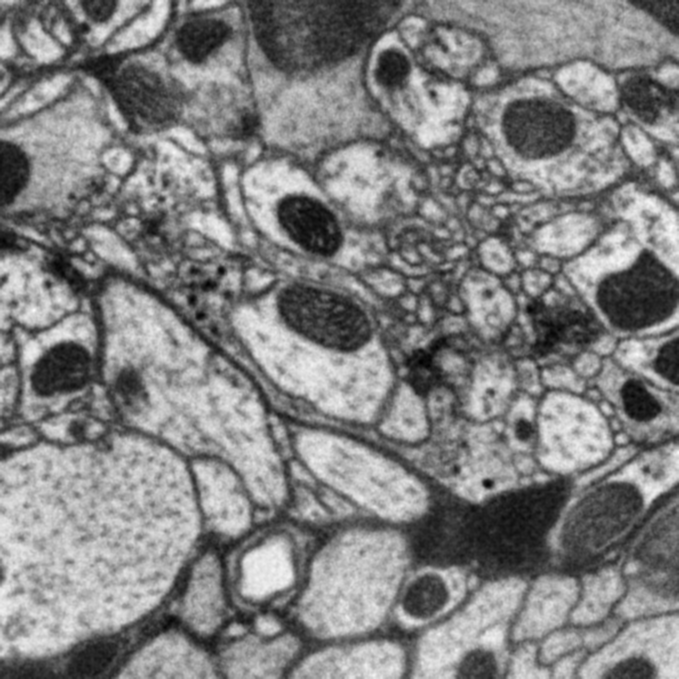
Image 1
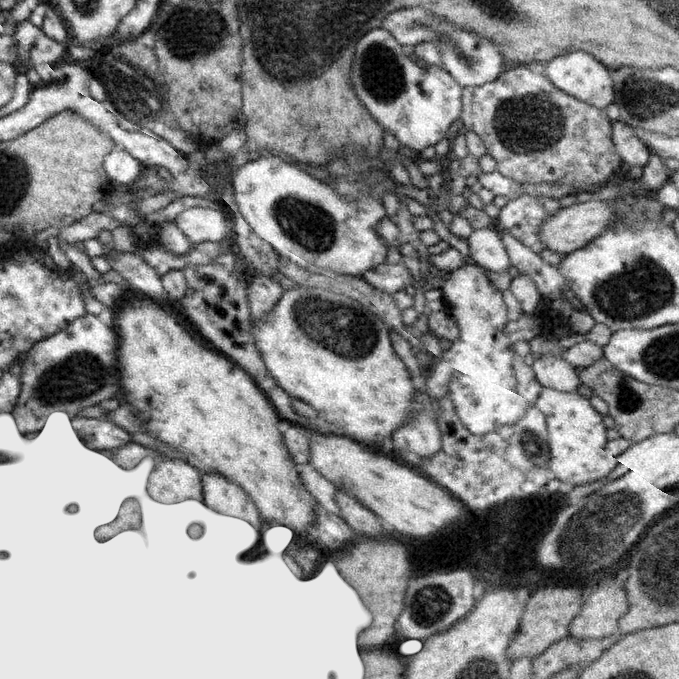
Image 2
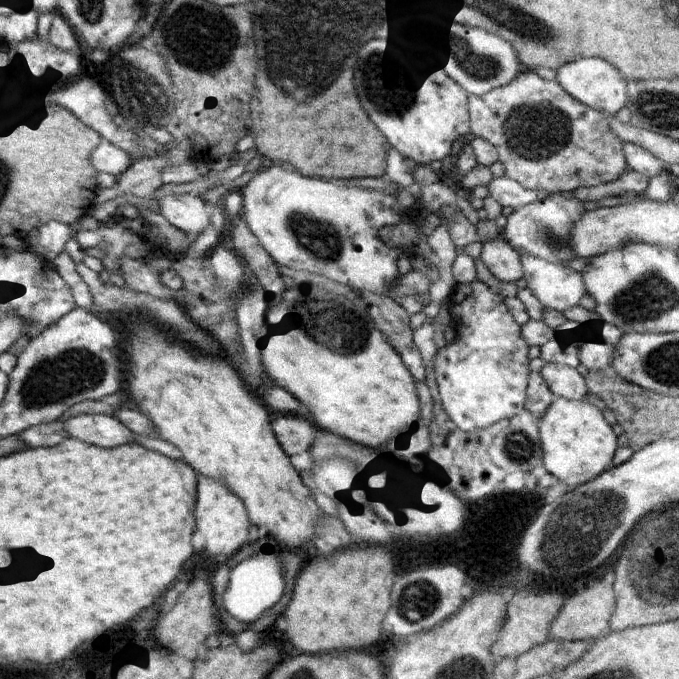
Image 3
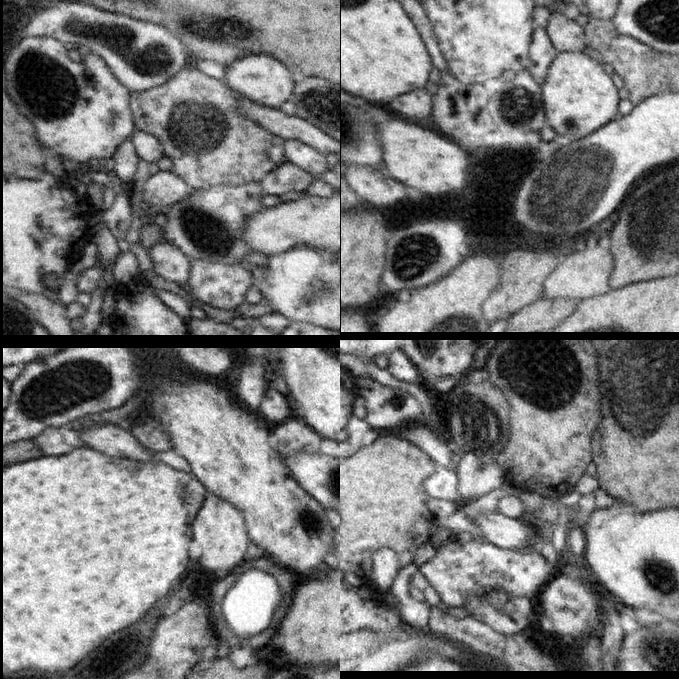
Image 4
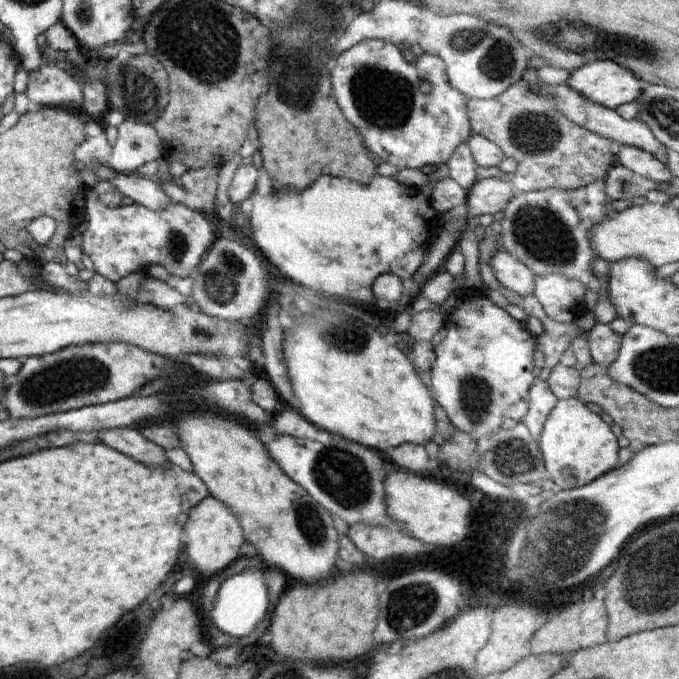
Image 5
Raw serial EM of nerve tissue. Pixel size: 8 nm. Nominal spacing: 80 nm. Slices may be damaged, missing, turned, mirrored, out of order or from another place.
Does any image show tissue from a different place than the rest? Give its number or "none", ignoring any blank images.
none

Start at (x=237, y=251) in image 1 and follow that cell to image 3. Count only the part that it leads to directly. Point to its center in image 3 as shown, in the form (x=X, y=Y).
(x=188, y=213)

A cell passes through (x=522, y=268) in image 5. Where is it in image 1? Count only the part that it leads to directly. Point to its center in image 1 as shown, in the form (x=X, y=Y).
(x=495, y=255)

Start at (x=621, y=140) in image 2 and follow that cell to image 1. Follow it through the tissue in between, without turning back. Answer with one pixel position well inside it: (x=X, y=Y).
(x=643, y=151)

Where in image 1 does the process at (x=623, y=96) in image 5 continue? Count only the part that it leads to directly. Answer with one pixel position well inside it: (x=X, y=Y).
(x=582, y=81)

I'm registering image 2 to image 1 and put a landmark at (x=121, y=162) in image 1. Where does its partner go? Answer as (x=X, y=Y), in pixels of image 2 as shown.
(x=130, y=168)

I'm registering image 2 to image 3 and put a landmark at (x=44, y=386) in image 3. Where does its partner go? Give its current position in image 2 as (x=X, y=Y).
(x=53, y=392)

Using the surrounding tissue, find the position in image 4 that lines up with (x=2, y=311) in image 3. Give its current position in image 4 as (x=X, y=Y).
(x=341, y=642)

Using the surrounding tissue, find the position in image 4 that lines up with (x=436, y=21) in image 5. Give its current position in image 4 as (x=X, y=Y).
(x=99, y=16)

